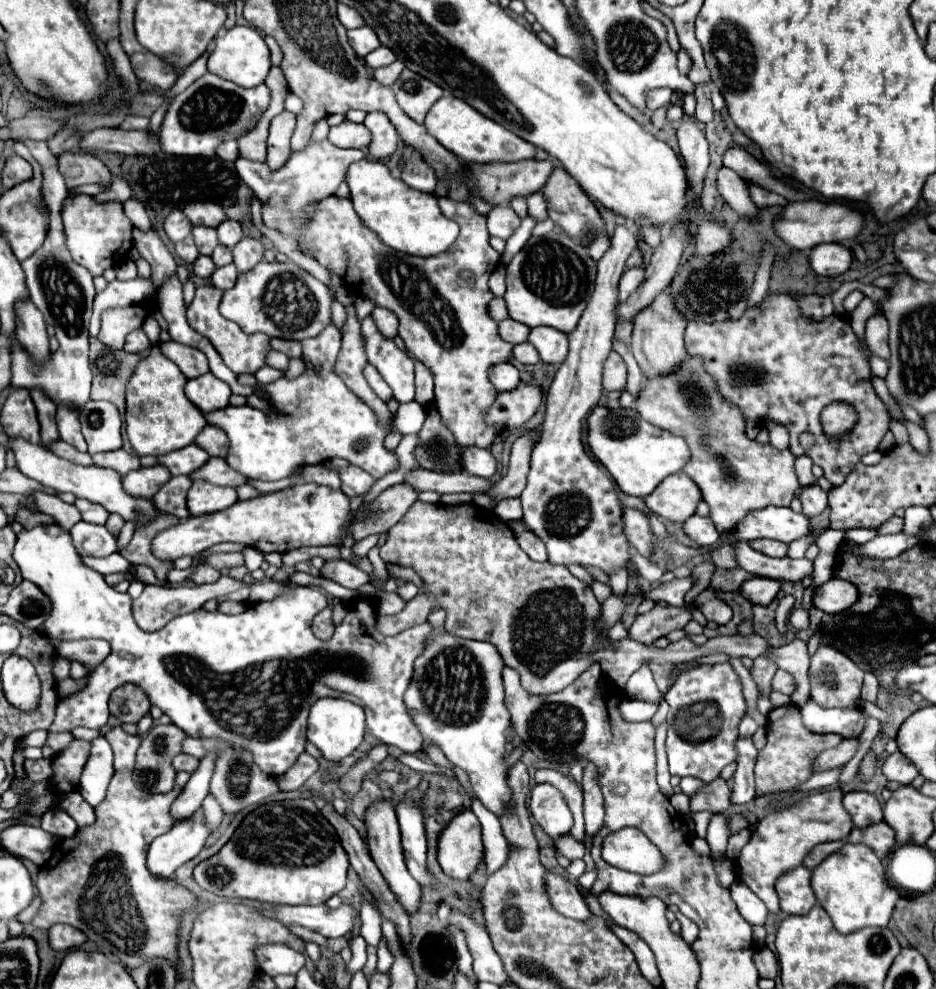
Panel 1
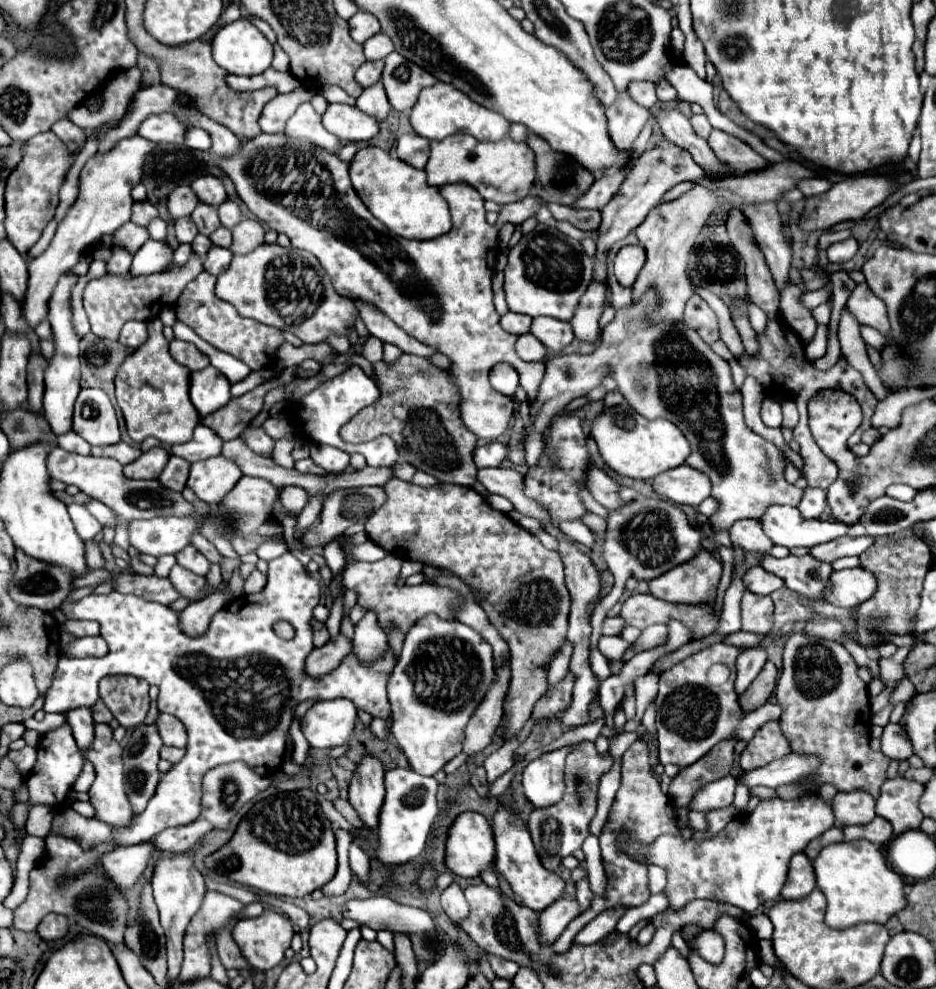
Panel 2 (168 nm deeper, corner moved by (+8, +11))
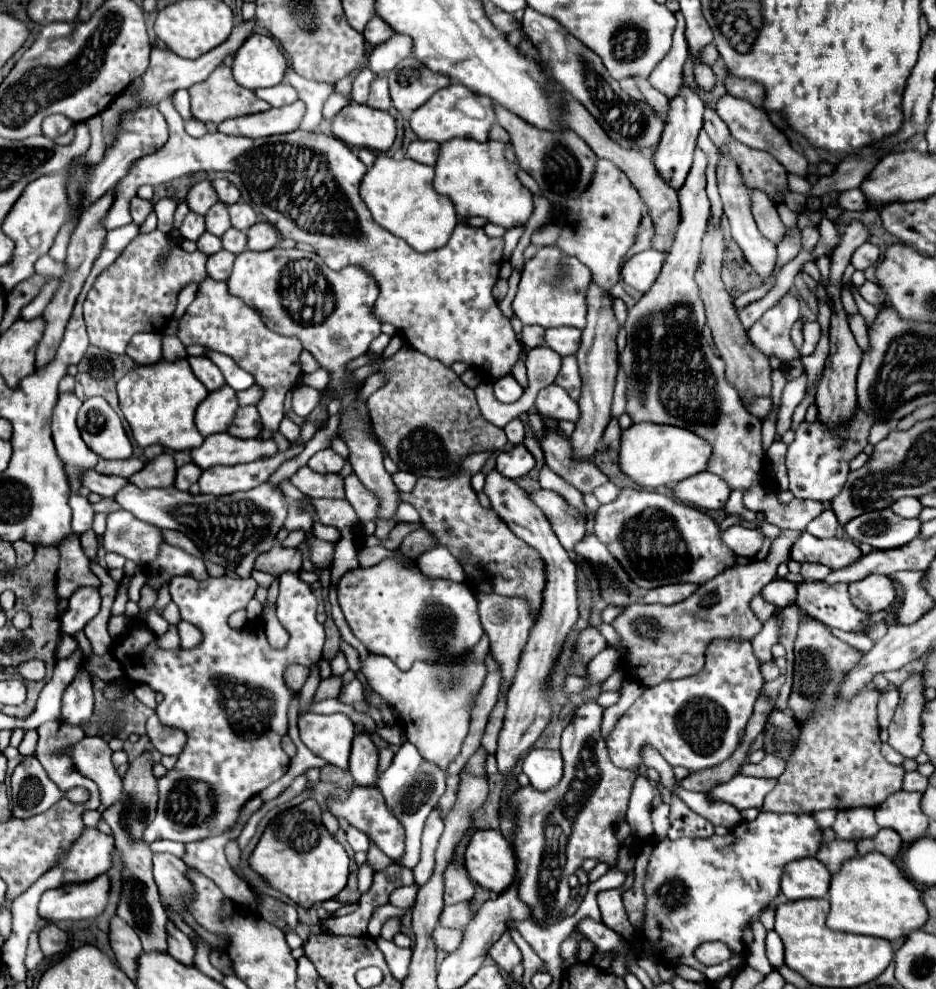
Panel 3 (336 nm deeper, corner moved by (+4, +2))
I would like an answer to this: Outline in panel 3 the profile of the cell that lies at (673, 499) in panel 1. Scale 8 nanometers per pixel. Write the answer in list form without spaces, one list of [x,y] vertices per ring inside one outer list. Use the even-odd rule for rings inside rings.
[[[700,472],[696,476],[690,476],[674,486],[676,498],[680,498],[684,504],[690,504],[700,510],[718,510],[726,504],[730,496],[730,486],[718,478],[716,474]]]

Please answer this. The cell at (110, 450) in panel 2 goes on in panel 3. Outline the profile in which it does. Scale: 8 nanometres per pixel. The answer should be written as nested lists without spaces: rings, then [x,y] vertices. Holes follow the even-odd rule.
[[[126,458],[126,460],[100,460],[96,470],[100,474],[110,474],[110,476],[124,476],[124,478],[130,478],[134,472],[142,470],[144,468],[144,460],[140,458]]]

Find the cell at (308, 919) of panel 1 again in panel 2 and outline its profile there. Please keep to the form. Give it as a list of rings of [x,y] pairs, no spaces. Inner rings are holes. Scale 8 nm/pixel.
[[[386,897],[370,899],[350,899],[340,907],[344,919],[352,919],[358,925],[368,925],[370,929],[388,929],[402,933],[424,933],[434,931],[434,919],[422,911],[408,905],[394,903]]]

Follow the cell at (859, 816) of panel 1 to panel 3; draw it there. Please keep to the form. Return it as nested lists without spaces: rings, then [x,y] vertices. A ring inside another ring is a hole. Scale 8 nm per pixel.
[[[850,808],[850,810],[840,810],[836,814],[832,830],[838,838],[856,842],[862,838],[872,838],[874,834],[878,834],[880,828],[874,820],[872,808]]]

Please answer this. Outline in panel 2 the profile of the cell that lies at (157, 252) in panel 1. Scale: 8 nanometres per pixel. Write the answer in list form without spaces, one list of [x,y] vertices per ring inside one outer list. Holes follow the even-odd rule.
[[[142,201],[142,203],[134,203],[132,207],[132,223],[140,225],[140,227],[148,227],[150,221],[154,221],[158,217],[158,211],[152,203]]]

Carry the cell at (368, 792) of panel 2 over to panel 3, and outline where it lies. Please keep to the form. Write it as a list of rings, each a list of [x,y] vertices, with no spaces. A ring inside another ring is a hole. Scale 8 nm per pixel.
[[[358,732],[352,742],[348,770],[358,786],[376,786],[378,782],[378,748],[366,732]]]

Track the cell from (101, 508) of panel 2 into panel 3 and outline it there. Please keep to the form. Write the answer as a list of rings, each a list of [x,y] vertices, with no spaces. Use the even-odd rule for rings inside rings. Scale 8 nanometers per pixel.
[[[116,510],[108,516],[108,528],[102,536],[106,552],[116,552],[142,566],[156,558],[160,544],[160,528],[134,518],[126,510]]]

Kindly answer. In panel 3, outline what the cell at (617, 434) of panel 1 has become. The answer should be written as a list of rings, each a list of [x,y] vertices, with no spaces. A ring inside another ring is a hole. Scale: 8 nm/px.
[[[642,422],[632,424],[620,434],[620,468],[626,476],[630,476],[638,486],[644,488],[674,486],[684,478],[704,472],[710,454],[712,446],[704,438],[698,438],[698,434],[678,426]]]

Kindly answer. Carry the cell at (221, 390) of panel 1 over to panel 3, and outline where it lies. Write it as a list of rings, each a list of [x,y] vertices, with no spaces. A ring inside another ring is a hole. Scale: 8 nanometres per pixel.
[[[224,386],[216,392],[210,392],[208,398],[196,410],[196,426],[202,436],[212,436],[226,432],[238,410],[236,392],[230,386]]]

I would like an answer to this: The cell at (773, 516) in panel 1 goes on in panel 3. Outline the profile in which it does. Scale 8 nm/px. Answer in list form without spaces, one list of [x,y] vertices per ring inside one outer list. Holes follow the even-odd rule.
[[[804,532],[792,548],[792,560],[824,564],[830,570],[846,568],[858,562],[858,558],[862,558],[862,552],[852,540],[840,540],[840,538],[820,540],[810,536],[808,532]]]

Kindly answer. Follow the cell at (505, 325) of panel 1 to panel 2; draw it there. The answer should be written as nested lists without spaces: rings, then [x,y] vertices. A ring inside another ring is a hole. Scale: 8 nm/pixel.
[[[508,311],[506,315],[500,317],[502,329],[508,331],[508,333],[512,333],[512,335],[522,335],[522,333],[530,331],[530,323],[532,323],[530,317],[518,315],[518,313],[512,313],[512,311]]]

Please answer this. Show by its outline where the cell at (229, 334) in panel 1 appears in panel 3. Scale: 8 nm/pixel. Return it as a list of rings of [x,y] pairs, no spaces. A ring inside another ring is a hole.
[[[204,278],[200,282],[198,294],[194,302],[188,306],[186,314],[180,318],[178,338],[184,346],[202,344],[214,352],[222,352],[230,356],[240,368],[250,372],[258,386],[264,388],[264,398],[258,402],[258,412],[262,416],[264,432],[258,436],[262,440],[272,438],[272,432],[278,430],[284,418],[284,398],[292,386],[296,386],[302,378],[300,370],[300,352],[302,342],[298,338],[280,336],[262,322],[254,308],[240,302],[228,292],[226,282],[218,282],[214,278]]]

